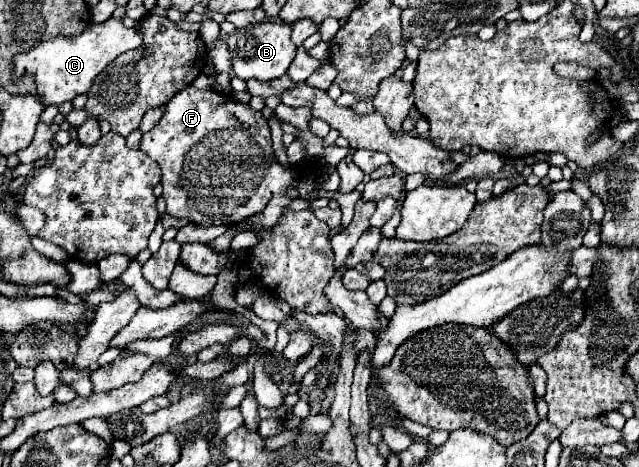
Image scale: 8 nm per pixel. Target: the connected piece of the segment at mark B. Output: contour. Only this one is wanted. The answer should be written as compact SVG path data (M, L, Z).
M260 22L248 28L240 28L226 38L232 70L242 80L274 80L286 74L288 66L296 58L296 46L290 40L290 26L284 22Z

